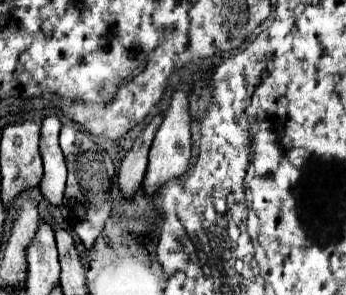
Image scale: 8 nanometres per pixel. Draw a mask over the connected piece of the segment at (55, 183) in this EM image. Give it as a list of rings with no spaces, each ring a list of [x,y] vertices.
[[[47,115],[41,127],[41,157],[45,165],[45,173],[41,179],[41,193],[51,205],[61,205],[65,191],[65,159],[59,147],[59,129],[61,121],[57,115]]]

